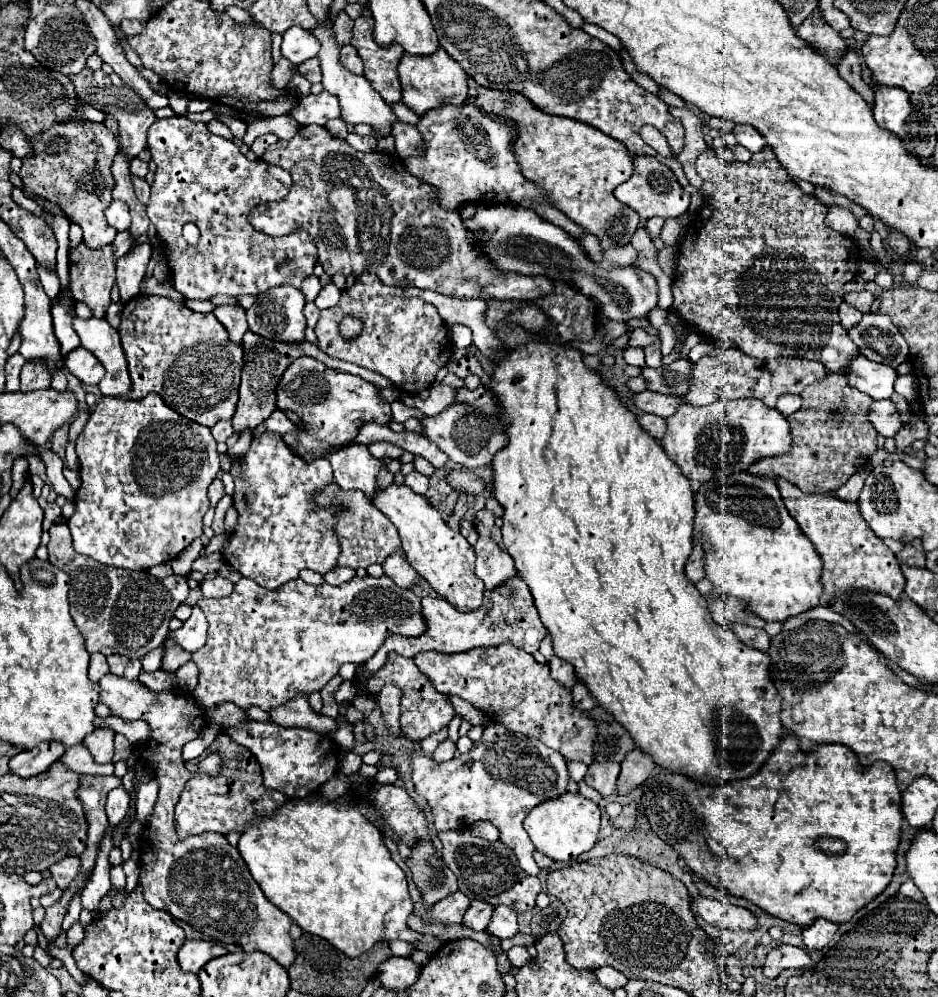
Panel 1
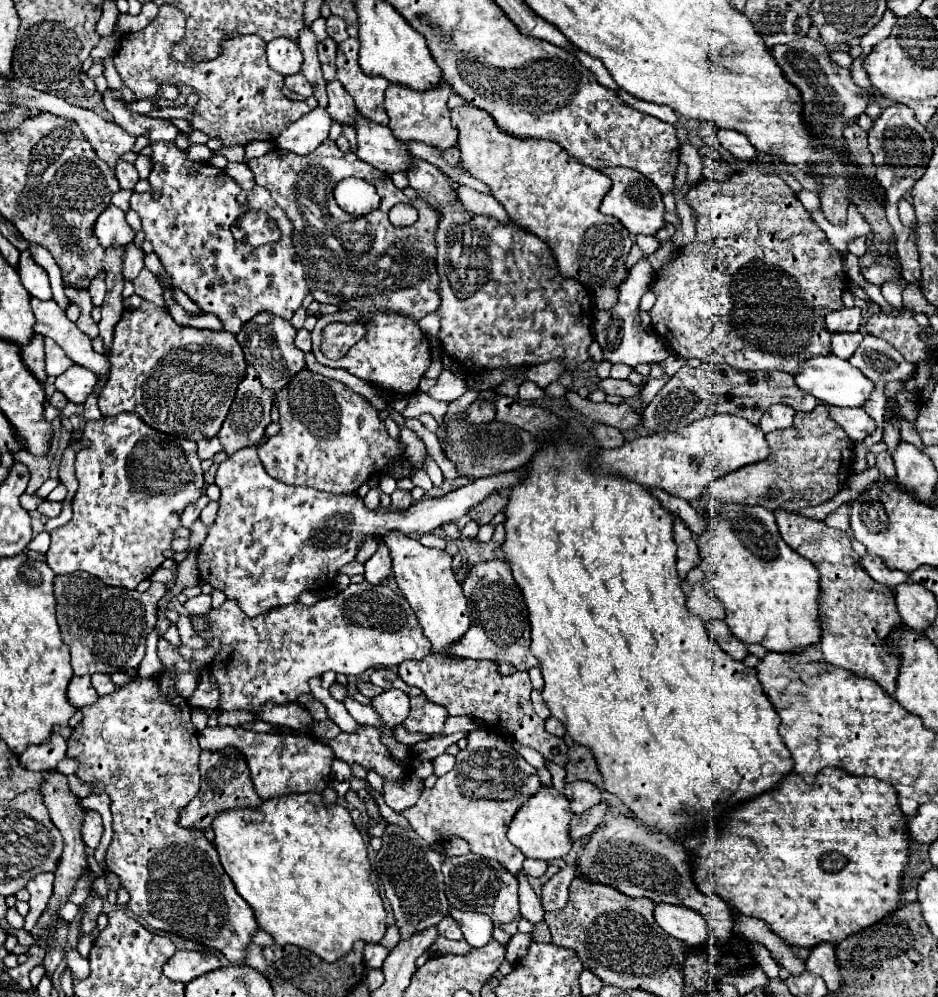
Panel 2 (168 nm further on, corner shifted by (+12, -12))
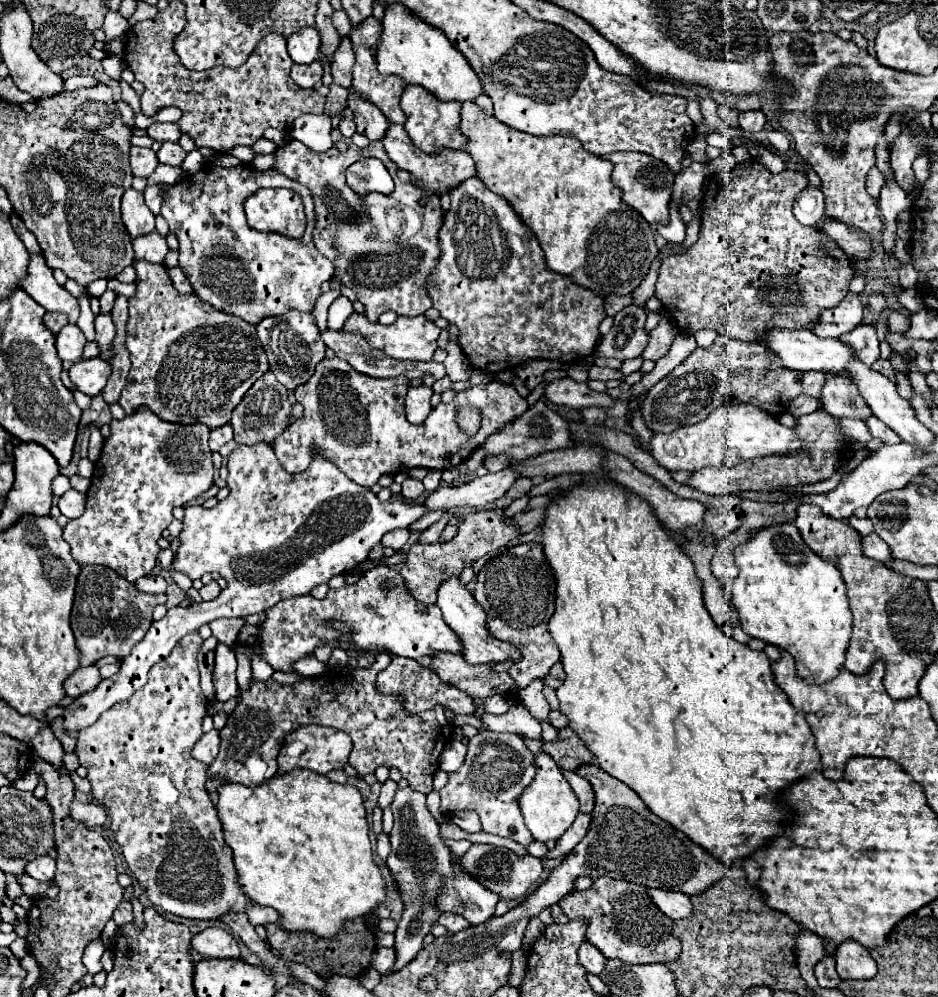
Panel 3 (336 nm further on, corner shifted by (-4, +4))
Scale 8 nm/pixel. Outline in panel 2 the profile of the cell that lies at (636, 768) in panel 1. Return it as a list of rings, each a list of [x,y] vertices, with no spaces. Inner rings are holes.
[[[596,804],[588,812],[584,812],[580,816],[574,816],[572,824],[570,824],[570,836],[572,836],[572,840],[576,842],[576,840],[582,840],[584,836],[592,834],[606,820],[608,814],[610,814],[610,808],[606,804]]]

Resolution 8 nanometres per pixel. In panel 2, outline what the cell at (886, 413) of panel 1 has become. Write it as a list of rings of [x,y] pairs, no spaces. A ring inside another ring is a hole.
[[[830,406],[828,416],[832,416],[832,420],[840,424],[840,428],[844,428],[848,438],[854,442],[862,442],[868,434],[876,430],[876,422],[864,412],[864,408]]]

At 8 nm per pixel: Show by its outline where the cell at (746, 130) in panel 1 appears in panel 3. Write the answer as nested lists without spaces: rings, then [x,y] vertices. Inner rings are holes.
[[[752,110],[752,112],[740,112],[738,116],[740,128],[744,132],[760,132],[766,124],[766,116],[762,110]]]

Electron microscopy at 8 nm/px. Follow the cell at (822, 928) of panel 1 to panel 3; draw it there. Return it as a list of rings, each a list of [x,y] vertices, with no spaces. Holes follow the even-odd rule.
[[[844,940],[836,948],[836,970],[842,980],[862,980],[876,976],[876,962],[856,940]]]

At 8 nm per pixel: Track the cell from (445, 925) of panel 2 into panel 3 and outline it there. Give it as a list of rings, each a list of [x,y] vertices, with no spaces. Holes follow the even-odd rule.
[[[444,912],[438,920],[442,926],[448,928],[448,932],[460,932],[464,928],[468,928],[468,920],[462,914],[454,914],[454,912]]]

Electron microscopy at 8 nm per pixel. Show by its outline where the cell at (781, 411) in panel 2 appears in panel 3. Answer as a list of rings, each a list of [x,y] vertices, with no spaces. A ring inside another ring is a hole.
[[[798,396],[794,398],[790,404],[788,404],[788,412],[794,414],[794,416],[804,416],[804,414],[810,414],[814,410],[818,410],[820,402],[812,396]]]

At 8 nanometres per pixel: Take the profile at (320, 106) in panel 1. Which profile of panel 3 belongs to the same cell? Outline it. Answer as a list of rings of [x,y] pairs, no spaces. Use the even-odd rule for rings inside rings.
[[[322,112],[322,114],[304,114],[304,116],[300,116],[294,122],[290,134],[292,134],[292,138],[306,144],[310,150],[324,152],[334,144],[330,140],[330,130],[332,130],[332,116]]]

